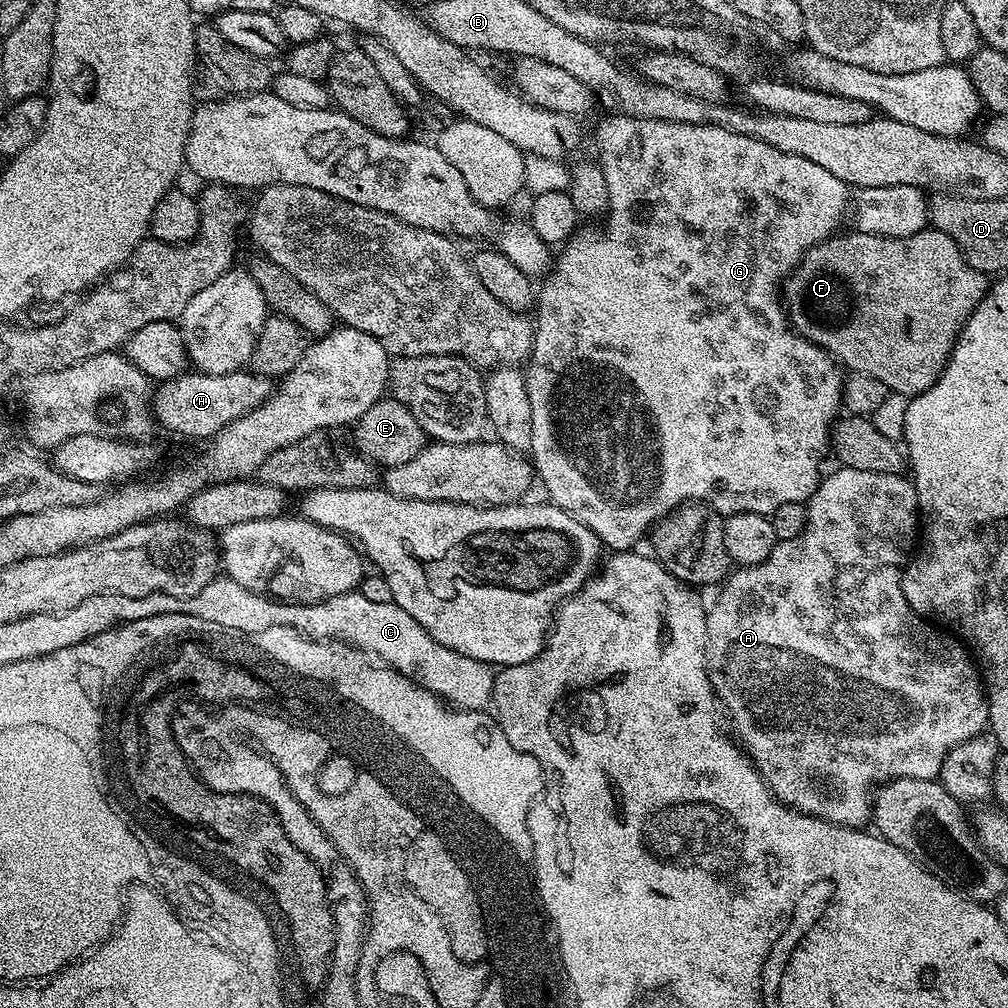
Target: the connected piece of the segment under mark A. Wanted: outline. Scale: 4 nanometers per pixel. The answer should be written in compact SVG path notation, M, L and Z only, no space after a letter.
M840 466L840 467L837 467L837 469L838 469L838 470L837 470L837 472L832 472L832 473L830 473L830 474L829 474L829 476L828 476L828 473L827 473L827 475L825 475L825 476L824 476L824 477L823 477L823 479L821 479L821 481L820 481L820 485L818 485L818 487L817 487L817 488L816 488L816 489L815 489L815 490L814 490L814 491L812 491L812 497L810 497L810 499L809 499L809 500L808 500L808 501L807 501L807 502L806 502L806 507L807 507L807 509L808 509L808 517L807 517L807 518L806 518L806 526L805 526L805 527L804 527L804 529L803 529L803 530L802 530L802 534L798 534L798 538L790 538L790 539L789 539L789 540L782 540L782 541L779 541L779 542L778 542L778 543L776 543L776 545L775 545L775 546L774 546L774 550L770 550L770 558L766 558L766 559L765 559L765 560L763 560L763 561L762 561L762 562L758 562L758 563L757 563L757 564L750 564L750 565L747 565L747 566L740 566L740 567L737 567L737 568L736 568L736 569L735 569L735 571L733 571L733 572L732 572L732 573L731 573L731 575L729 575L729 576L728 576L728 577L727 577L727 579L725 579L725 580L724 580L724 581L723 581L723 584L722 584L722 587L721 587L721 588L720 588L720 589L719 589L719 591L720 591L720 590L721 590L721 592L720 592L720 593L718 593L718 594L717 594L717 596L716 596L716 605L714 605L714 606L713 606L713 608L712 608L712 605L711 605L711 607L709 607L709 608L708 608L708 609L707 609L707 612L706 612L706 615L707 615L707 617L708 617L708 644L707 644L707 646L705 646L705 647L704 647L704 652L705 652L705 654L706 654L706 667L707 667L707 670L708 670L708 675L709 675L709 676L710 676L710 678L711 678L711 682L712 682L712 690L713 690L713 692L715 692L715 694L716 694L716 698L717 698L717 701L719 701L719 703L720 703L720 704L721 704L721 705L722 705L722 708L723 708L723 711L724 711L724 708L725 708L725 710L726 710L726 711L728 711L728 716L729 716L729 718L730 718L730 719L732 719L732 728L733 728L733 729L732 729L732 728L731 728L731 731L732 731L732 732L733 732L733 733L735 733L735 735L736 735L736 736L737 736L737 737L738 737L738 740L739 740L739 743L740 743L740 744L741 744L741 745L742 745L742 747L743 747L743 749L744 749L744 751L745 751L745 752L747 752L747 753L748 753L748 755L749 755L749 757L750 757L750 759L751 759L751 761L752 761L752 763L753 763L753 764L755 764L755 766L756 766L756 768L757 768L757 769L758 769L758 771L760 771L760 777L761 777L761 778L763 778L763 780L764 780L764 782L765 782L765 784L767 784L767 785L768 785L768 789L770 789L770 790L771 790L771 791L772 791L772 794L773 794L773 796L775 796L775 797L776 797L776 799L778 799L778 800L780 800L780 801L781 801L781 802L782 802L782 803L784 803L784 804L786 804L786 805L788 805L788 807L789 807L789 808L794 808L794 809L796 809L796 811L797 811L797 812L805 812L805 814L806 814L806 815L808 815L808 816L817 816L817 817L818 817L818 818L822 818L822 819L823 819L823 820L828 820L828 821L829 821L829 822L830 822L830 823L832 823L832 824L841 824L841 825L842 825L842 826L846 826L846 827L847 827L847 828L858 828L858 829L863 829L863 828L864 828L864 827L865 827L865 825L867 825L867 824L868 824L868 823L869 823L869 820L870 820L870 797L871 797L871 796L872 796L872 795L873 795L873 792L874 792L874 789L875 789L875 788L876 788L876 787L877 787L877 786L879 786L879 785L881 785L881 784L883 784L883 783L885 783L885 782L887 782L887 781L890 781L890 780L897 780L897 778L898 778L898 777L900 777L900 776L901 776L901 777L902 777L902 778L918 778L918 779L919 779L919 780L936 780L936 779L937 779L937 777L939 777L939 774L940 774L940 767L941 767L941 766L942 766L942 762L943 762L943 761L944 761L944 759L945 759L945 758L946 758L946 754L947 754L947 753L948 753L948 752L949 752L949 750L951 750L951 749L952 749L952 748L953 748L953 747L954 747L954 746L958 746L958 745L959 745L959 744L961 744L961 743L962 743L962 742L966 742L966 741L967 741L967 740L969 740L969 739L970 739L970 738L974 738L974 737L975 737L975 736L978 736L978 735L981 735L981 733L983 733L983 732L984 732L984 731L985 731L985 729L987 729L987 728L988 728L988 727L989 727L989 722L988 722L988 701L987 701L987 699L986 699L986 692L985 692L985 689L984 689L984 688L983 688L983 687L982 687L982 676L981 676L981 673L980 673L980 672L979 672L979 671L978 671L978 668L977 668L977 665L976 665L976 664L975 664L975 663L974 663L974 660L973 660L973 657L972 657L972 656L971 656L971 655L969 655L969 656L970 656L970 657L968 657L968 656L967 656L967 654L966 654L966 653L964 653L964 648L965 648L965 645L964 645L964 644L963 644L963 643L961 643L961 641L960 641L960 640L959 640L959 639L957 639L957 637L956 637L956 636L955 636L955 635L952 635L952 636L953 636L953 637L952 637L952 636L947 636L947 634L946 634L946 633L944 633L944 632L943 632L943 630L944 630L944 631L945 631L945 629L944 629L944 628L943 628L943 627L940 627L940 626L937 626L937 625L936 625L936 624L935 624L935 623L932 623L932 624L933 624L933 625L932 625L932 624L927 624L927 622L926 622L926 621L924 621L924 620L927 620L927 619L925 619L925 617L924 617L924 616L923 616L923 615L921 615L921 613L918 613L918 612L915 612L915 610L914 610L914 609L912 609L912 608L911 608L911 607L910 607L910 605L908 605L908 603L907 603L907 602L906 602L906 594L902 594L902 586L901 586L901 585L900 585L900 578L901 578L901 575L902 575L902 569L903 569L903 568L904 568L904 567L905 567L905 564L906 564L906 559L905 559L905 560L904 560L904 551L906 551L906 550L907 550L907 548L908 548L908 547L910 547L910 546L911 546L911 544L912 544L912 547L913 547L913 544L914 544L914 541L915 541L915 540L916 540L916 539L917 539L917 536L918 536L918 505L917 505L917 502L916 502L916 486L915 486L915 484L913 484L913 483L912 483L912 481L911 481L911 479L909 479L909 477L908 477L908 476L907 476L907 475L904 475L904 474L901 474L901 475L899 475L899 476L895 476L895 475L894 475L894 474L878 474L878 473L877 473L877 472L871 472L871 471L870 471L870 470L854 470L854 469L853 469L853 468L845 468L845 467L843 467L843 466Z

